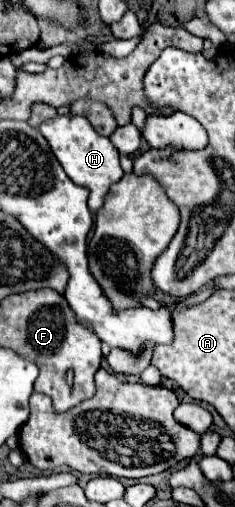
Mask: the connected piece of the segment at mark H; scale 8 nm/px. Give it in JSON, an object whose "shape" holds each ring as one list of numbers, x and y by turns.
{"shape":[[73,114,57,116,53,120,45,120,39,126,39,132,49,142,51,150,53,150,55,158,59,160,59,164,63,166,65,174,75,184,89,188,89,192,91,192,89,194,89,210,97,212,105,202,109,186,123,176,123,170,121,170,121,164,119,164,119,152,115,150,111,140,105,138,105,136,97,136,97,132,91,128,91,124,85,118,73,116]]}

